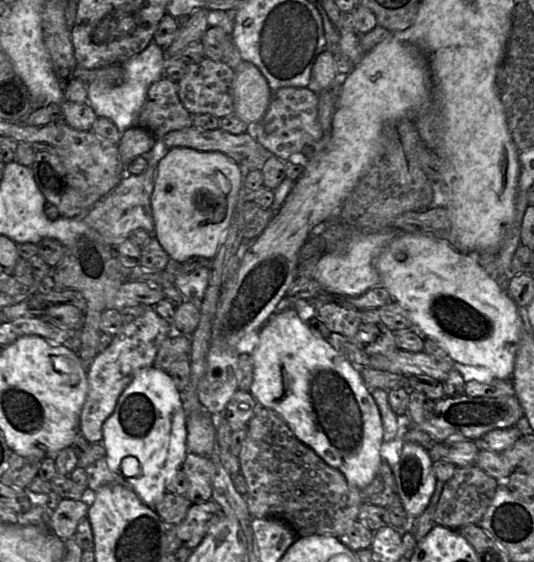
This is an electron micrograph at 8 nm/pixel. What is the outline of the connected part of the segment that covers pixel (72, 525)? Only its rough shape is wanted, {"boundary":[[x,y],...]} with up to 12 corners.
{"boundary":[[64,499],[49,519],[49,529],[66,540],[87,518],[83,500]]}

